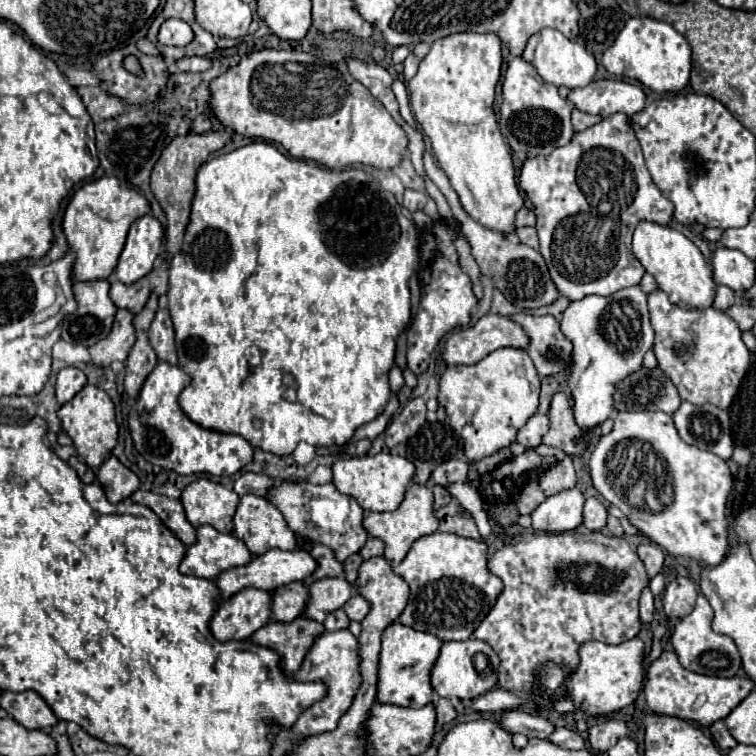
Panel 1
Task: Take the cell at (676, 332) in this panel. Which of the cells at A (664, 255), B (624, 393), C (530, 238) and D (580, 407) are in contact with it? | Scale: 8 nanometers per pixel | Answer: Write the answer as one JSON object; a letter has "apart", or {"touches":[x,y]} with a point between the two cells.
{"A":{"touches":[679,305]},"B":{"touches":[671,380]},"C":"apart","D":{"touches":[650,321]}}

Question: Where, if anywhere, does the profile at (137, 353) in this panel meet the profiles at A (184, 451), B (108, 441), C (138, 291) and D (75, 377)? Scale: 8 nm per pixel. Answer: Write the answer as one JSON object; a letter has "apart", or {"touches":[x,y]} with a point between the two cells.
{"A":{"touches":[146,379]},"B":"apart","C":{"touches":[145,304]},"D":"apart"}

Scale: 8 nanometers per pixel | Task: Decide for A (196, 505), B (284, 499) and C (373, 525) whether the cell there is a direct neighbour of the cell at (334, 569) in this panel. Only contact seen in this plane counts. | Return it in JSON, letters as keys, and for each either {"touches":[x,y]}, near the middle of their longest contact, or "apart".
{"A":"apart","B":{"touches":[329,547]},"C":"apart"}

